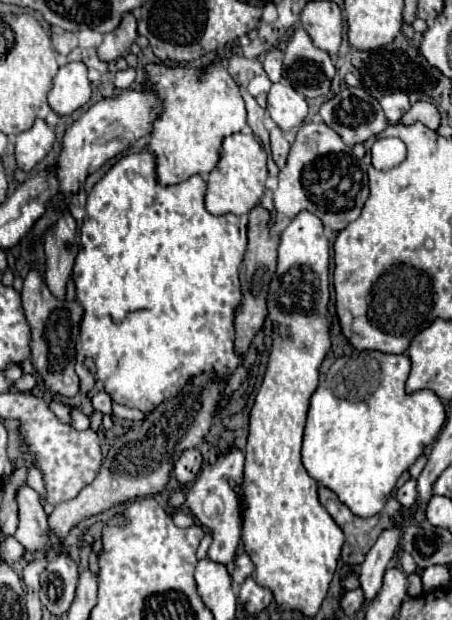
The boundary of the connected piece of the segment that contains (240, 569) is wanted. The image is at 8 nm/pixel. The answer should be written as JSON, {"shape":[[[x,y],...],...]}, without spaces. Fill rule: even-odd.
{"shape":[[[241,553],[241,555],[237,555],[237,559],[235,559],[235,569],[233,569],[233,583],[235,585],[241,585],[251,573],[253,573],[253,563],[251,563],[251,559],[249,559],[249,555],[247,553]]]}

